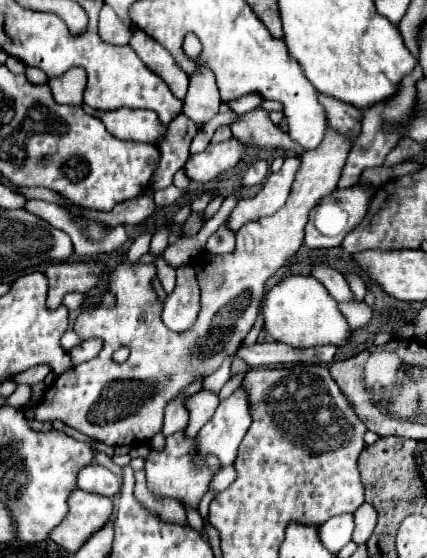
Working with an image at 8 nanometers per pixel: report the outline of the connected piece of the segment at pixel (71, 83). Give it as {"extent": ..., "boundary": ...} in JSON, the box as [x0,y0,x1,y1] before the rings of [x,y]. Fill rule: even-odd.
{"extent":[49,69,87,105],"boundary":[[[69,69],[63,77],[49,79],[49,87],[53,97],[61,105],[83,105],[83,91],[85,91],[87,73],[79,69]]]}

